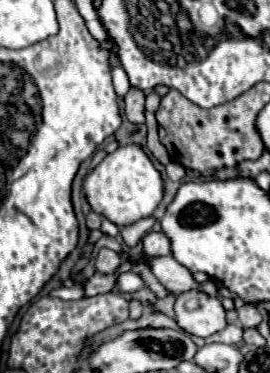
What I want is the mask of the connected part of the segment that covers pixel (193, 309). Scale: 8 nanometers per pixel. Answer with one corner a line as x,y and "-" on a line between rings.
188,291
176,297
176,323
190,335
210,337
226,327
224,307
216,297

